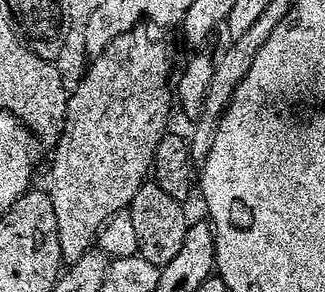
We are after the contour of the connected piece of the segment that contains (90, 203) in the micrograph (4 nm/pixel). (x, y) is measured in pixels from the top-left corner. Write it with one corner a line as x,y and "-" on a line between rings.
143,27
113,37
102,52
93,58
90,70
78,86
69,90
66,99
66,118
53,142
54,158
50,161
52,211
56,211
56,231
60,241
63,262
80,259
91,252
98,233
112,215
129,206
132,195
147,180
151,172
156,143
166,132
172,109
172,81
170,77
170,49
162,41
150,37

